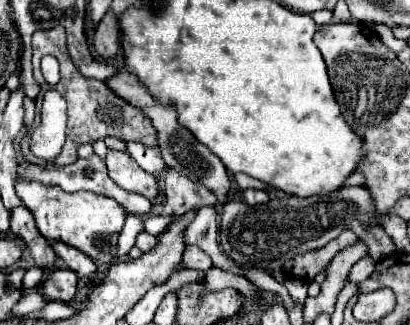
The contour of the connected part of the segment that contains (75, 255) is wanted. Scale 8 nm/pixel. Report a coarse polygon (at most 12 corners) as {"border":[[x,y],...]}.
{"border":[[62,242],[54,252],[80,278],[98,270],[84,252]]}

